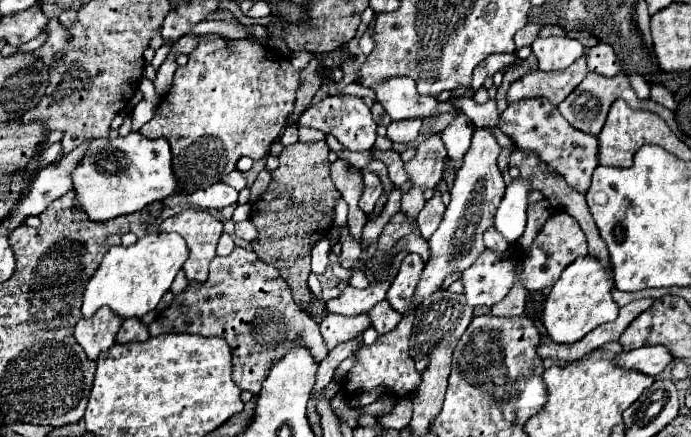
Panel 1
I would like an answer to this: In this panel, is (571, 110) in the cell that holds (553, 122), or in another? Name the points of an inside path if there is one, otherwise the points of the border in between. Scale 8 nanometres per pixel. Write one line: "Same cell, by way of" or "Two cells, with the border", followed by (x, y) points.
Two cells, with the border (558, 107), (560, 114), (562, 114), (562, 116), (572, 126), (574, 126), (576, 130), (580, 130), (580, 132), (593, 134), (594, 136), (597, 136)

